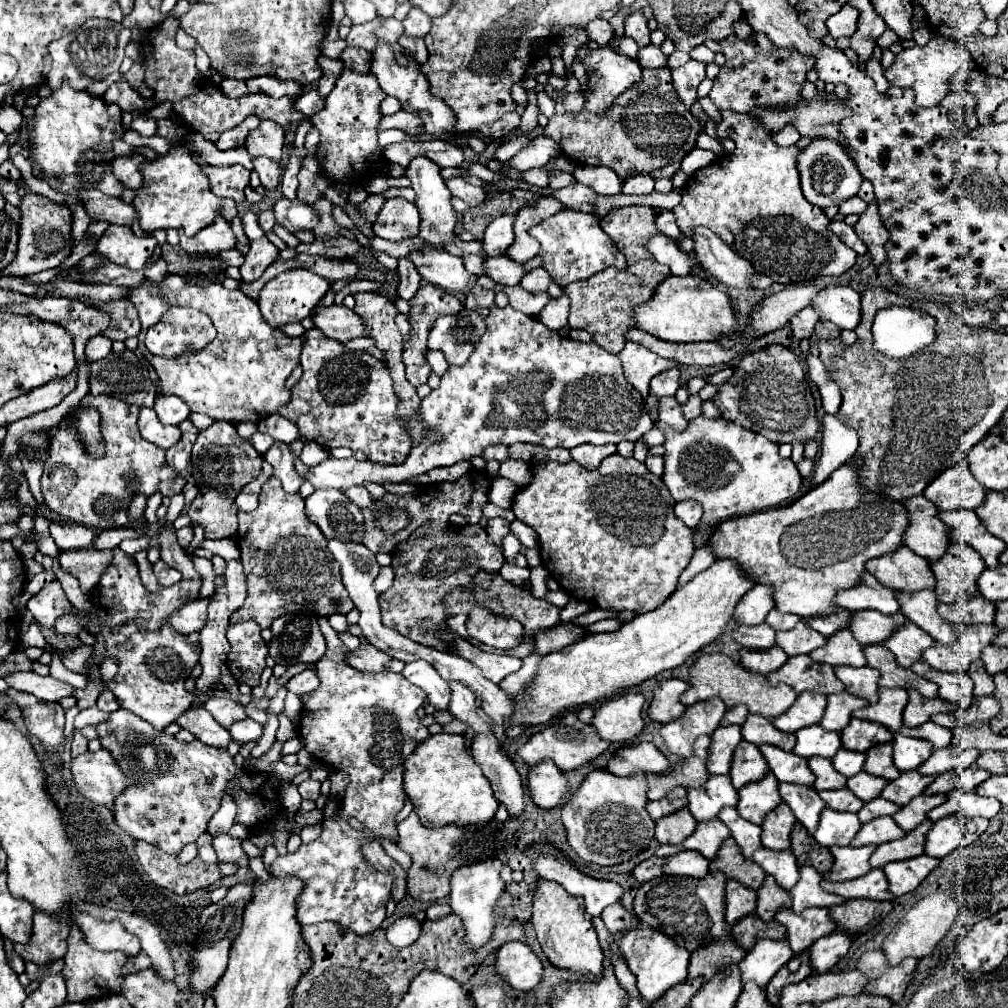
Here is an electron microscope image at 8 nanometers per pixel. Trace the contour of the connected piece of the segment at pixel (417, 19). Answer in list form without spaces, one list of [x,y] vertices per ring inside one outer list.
[[[412,8],[402,24],[404,24],[406,34],[424,36],[430,30],[430,26],[432,26],[432,18],[426,12],[422,12],[420,8]]]

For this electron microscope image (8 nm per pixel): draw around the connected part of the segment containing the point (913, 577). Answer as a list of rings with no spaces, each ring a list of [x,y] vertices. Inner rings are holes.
[[[900,546],[900,550],[888,554],[886,558],[870,560],[866,570],[894,592],[918,592],[924,588],[936,588],[936,578],[930,562],[910,552],[906,546]]]

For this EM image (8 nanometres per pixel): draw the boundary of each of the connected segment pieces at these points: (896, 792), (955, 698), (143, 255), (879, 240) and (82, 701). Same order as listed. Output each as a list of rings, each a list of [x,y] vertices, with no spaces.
[[[916,770],[902,772],[900,778],[896,778],[894,782],[888,782],[888,786],[882,790],[880,796],[898,804],[898,806],[906,806],[912,798],[920,796],[932,780],[934,780],[932,776],[922,776]]]
[[[916,662],[912,666],[912,670],[930,680],[930,682],[936,682],[938,684],[938,696],[946,702],[952,702],[956,708],[960,710],[966,710],[970,704],[972,704],[972,688],[974,688],[974,682],[968,678],[968,674],[946,674],[946,672],[938,672],[938,670],[932,670],[930,666],[926,666],[924,662]]]
[[[110,224],[98,240],[98,252],[114,264],[140,270],[154,254],[156,244],[154,238],[138,238],[128,226]]]
[[[874,200],[868,202],[868,208],[860,214],[854,230],[868,246],[868,252],[870,252],[874,264],[882,264],[884,262],[884,242],[888,238],[888,230],[882,226]]]
[[[88,678],[86,690],[84,690],[84,692],[82,692],[82,690],[76,690],[76,692],[74,692],[74,696],[76,696],[76,700],[78,700],[78,708],[90,708],[90,706],[94,706],[100,690],[102,690],[102,680],[92,682],[92,680]]]

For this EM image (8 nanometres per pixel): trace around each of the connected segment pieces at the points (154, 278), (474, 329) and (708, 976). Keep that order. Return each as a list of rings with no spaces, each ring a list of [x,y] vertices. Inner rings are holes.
[[[159,257],[151,268],[144,269],[145,277],[148,281],[154,284],[159,284],[160,282],[162,282],[165,274],[167,273],[167,264],[162,257]]]
[[[462,308],[458,314],[440,316],[434,322],[428,334],[428,348],[440,350],[448,364],[462,364],[472,356],[484,332],[484,318],[476,310]]]
[[[712,942],[710,946],[704,946],[702,950],[696,950],[690,958],[688,966],[688,980],[702,976],[704,982],[712,980],[718,972],[726,970],[730,964],[738,964],[746,952],[734,942]]]

